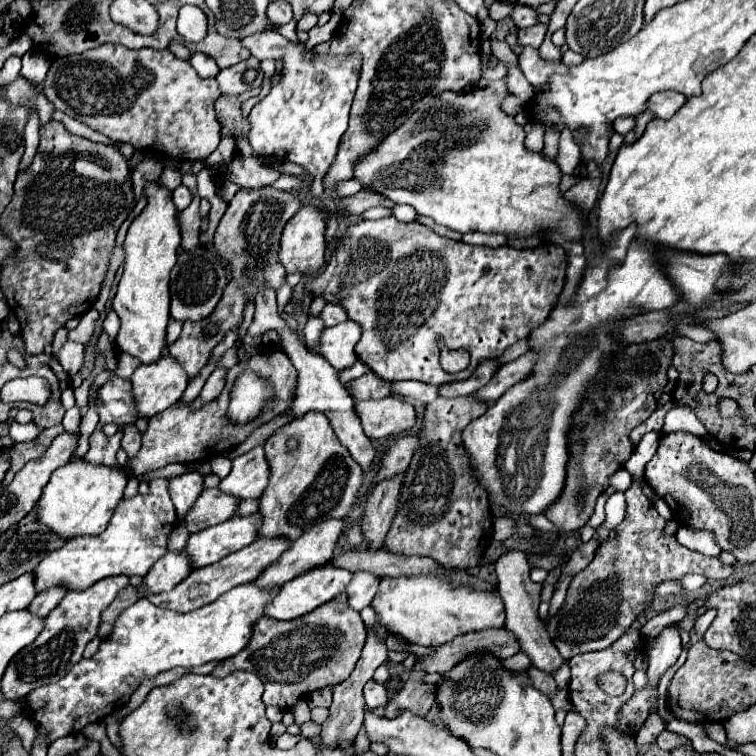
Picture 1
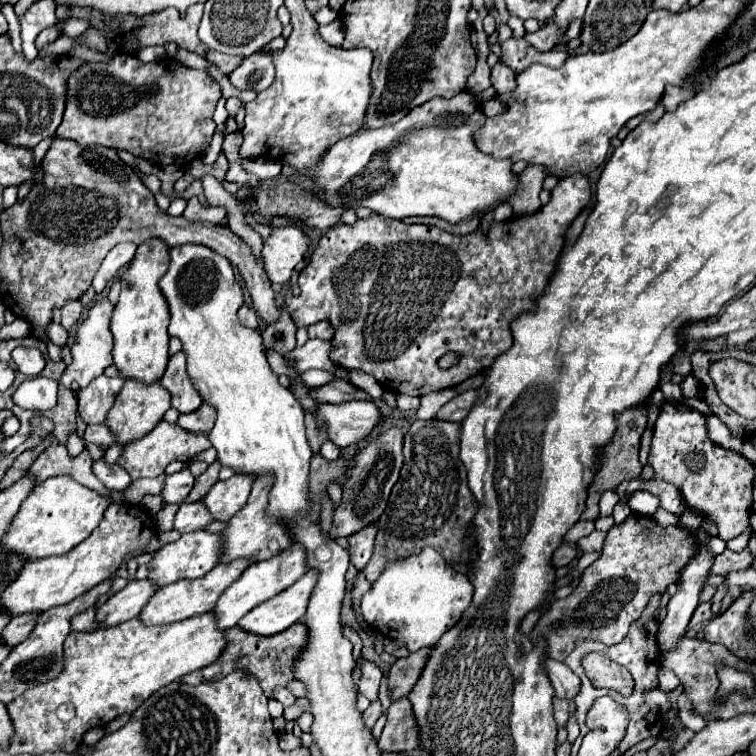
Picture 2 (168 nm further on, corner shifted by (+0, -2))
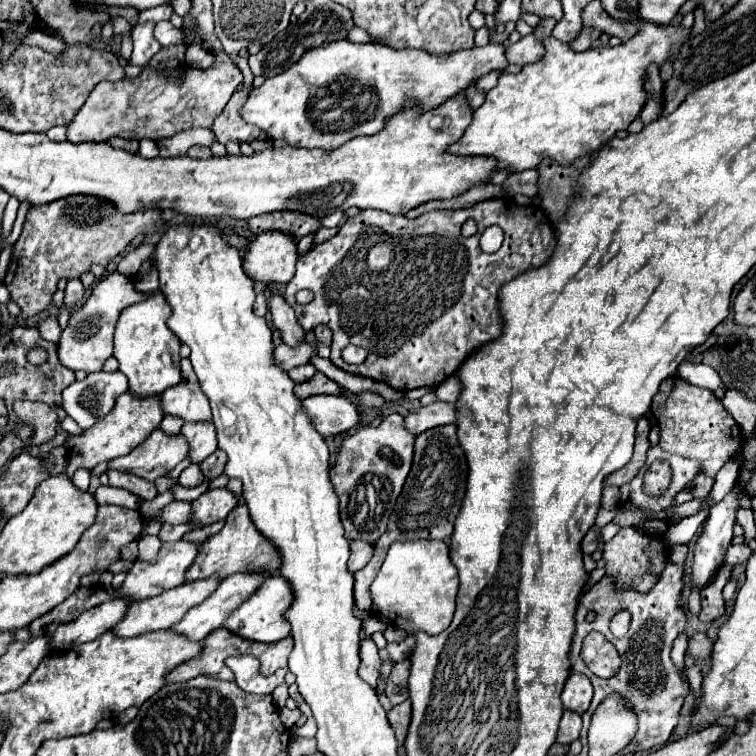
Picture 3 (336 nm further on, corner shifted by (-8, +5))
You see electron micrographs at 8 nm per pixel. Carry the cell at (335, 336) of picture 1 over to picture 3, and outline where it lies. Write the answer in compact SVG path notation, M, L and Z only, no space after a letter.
M303 342L297 348L289 348L285 344L279 344L273 350L273 360L277 360L277 364L281 364L281 368L285 368L285 370L291 370L301 364L309 364L309 358L311 358L311 346L307 342Z

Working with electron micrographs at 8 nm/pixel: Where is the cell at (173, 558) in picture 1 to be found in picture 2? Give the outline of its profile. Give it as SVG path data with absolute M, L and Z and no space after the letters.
M131 579L125 589L113 595L97 611L97 625L117 625L121 621L137 617L157 589L159 585L151 579Z

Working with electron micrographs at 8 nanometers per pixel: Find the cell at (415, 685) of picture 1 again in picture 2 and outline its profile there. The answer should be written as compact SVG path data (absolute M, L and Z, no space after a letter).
M407 697L391 703L387 709L387 723L379 737L381 751L411 751L421 747L417 719Z

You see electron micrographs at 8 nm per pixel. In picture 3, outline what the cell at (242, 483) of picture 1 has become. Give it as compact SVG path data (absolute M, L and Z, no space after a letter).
M211 488L205 494L201 494L195 502L191 502L191 522L199 528L209 526L213 522L225 520L235 506L237 498L227 488Z

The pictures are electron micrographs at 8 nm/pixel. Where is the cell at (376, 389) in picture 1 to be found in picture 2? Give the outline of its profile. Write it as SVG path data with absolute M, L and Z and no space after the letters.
M335 379L327 385L311 389L311 397L319 399L321 403L343 403L343 401L353 401L353 399L369 399L365 391L361 391L359 387L353 387L353 383L347 379Z

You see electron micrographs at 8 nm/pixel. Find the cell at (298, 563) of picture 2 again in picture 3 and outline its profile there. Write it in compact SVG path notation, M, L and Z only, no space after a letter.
M233 574L233 576L225 578L209 598L205 598L205 600L203 600L201 604L197 604L197 606L193 606L193 608L183 616L183 620L181 620L179 624L175 624L173 628L169 628L169 630L175 632L175 634L185 636L187 640L201 642L209 632L213 632L215 628L219 628L219 626L229 618L229 614L231 614L243 600L247 600L247 598L253 594L253 590L257 588L257 584L261 584L265 578L269 578L269 574L265 574L265 576L261 576L261 574Z

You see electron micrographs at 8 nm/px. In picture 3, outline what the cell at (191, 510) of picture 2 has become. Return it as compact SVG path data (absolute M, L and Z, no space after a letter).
M173 500L171 504L167 504L157 514L157 520L167 522L167 524L187 524L189 516L191 516L191 504L189 502L181 502L181 500Z

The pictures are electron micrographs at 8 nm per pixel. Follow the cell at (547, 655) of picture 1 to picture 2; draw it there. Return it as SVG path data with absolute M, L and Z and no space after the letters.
M543 659L543 669L555 689L555 695L561 699L573 699L579 689L579 677L565 667L565 663L559 663L555 659Z

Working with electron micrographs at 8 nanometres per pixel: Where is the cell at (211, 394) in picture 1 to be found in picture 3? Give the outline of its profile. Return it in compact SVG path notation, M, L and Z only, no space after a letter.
M193 422L193 424L183 424L181 428L183 438L189 444L187 458L191 464L199 464L199 460L205 460L213 450L217 450L217 434L213 424L203 424L203 422Z

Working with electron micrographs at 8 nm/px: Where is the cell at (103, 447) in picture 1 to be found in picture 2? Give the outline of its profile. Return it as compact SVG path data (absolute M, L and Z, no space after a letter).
M103 457L93 463L93 473L95 473L97 479L99 479L105 487L109 487L111 491L123 491L123 489L127 489L129 483L131 483L131 477L129 477L129 473L127 473L125 469L121 469L117 463L109 465Z

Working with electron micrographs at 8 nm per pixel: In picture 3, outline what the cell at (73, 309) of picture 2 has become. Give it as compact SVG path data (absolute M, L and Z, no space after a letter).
M69 280L65 286L65 306L73 308L83 298L83 284L81 280Z

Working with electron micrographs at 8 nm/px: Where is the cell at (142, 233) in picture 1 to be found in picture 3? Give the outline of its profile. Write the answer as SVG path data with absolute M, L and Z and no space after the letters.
M143 266L141 274L135 276L135 286L139 290L147 290L151 298L133 304L121 312L121 318L115 328L113 356L119 362L119 370L129 378L131 394L135 394L137 398L147 398L161 394L181 382L181 340L177 340L177 336L173 336L173 332L169 332L167 328L171 308L159 290L157 266Z

